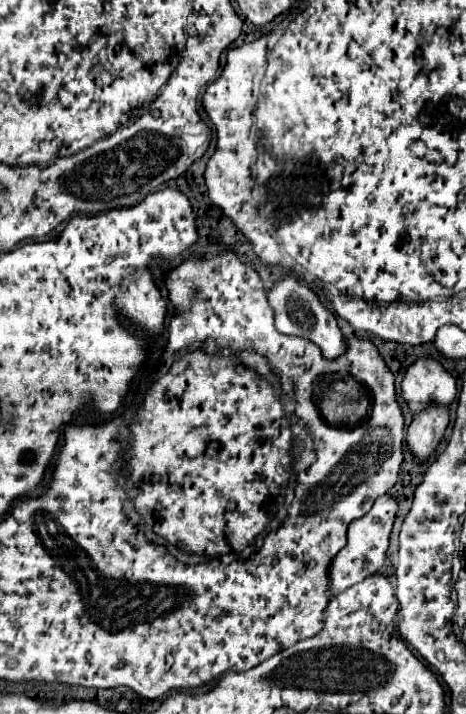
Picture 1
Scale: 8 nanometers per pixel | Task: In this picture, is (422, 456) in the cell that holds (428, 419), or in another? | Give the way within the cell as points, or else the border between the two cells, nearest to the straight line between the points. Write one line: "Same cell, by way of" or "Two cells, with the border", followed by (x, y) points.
Same cell, by way of (424, 438)

